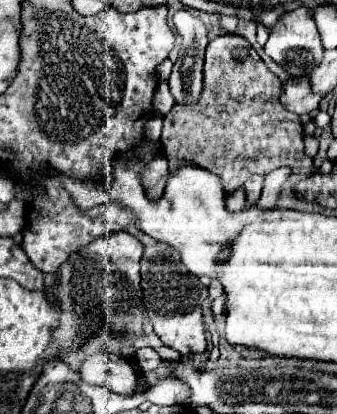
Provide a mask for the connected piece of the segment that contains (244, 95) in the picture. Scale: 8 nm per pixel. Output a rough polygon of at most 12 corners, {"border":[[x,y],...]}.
{"border":[[236,34],[214,38],[204,92],[164,116],[170,170],[226,194],[300,168],[304,132],[282,82]]}

